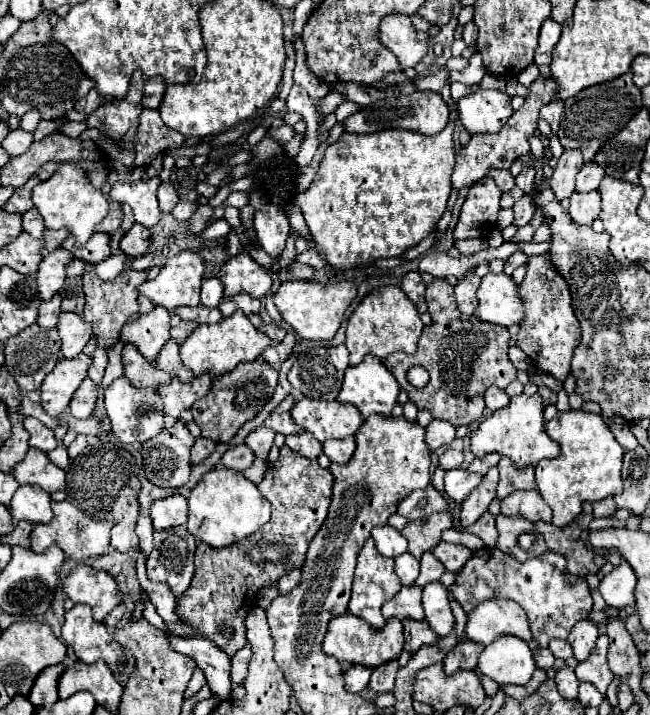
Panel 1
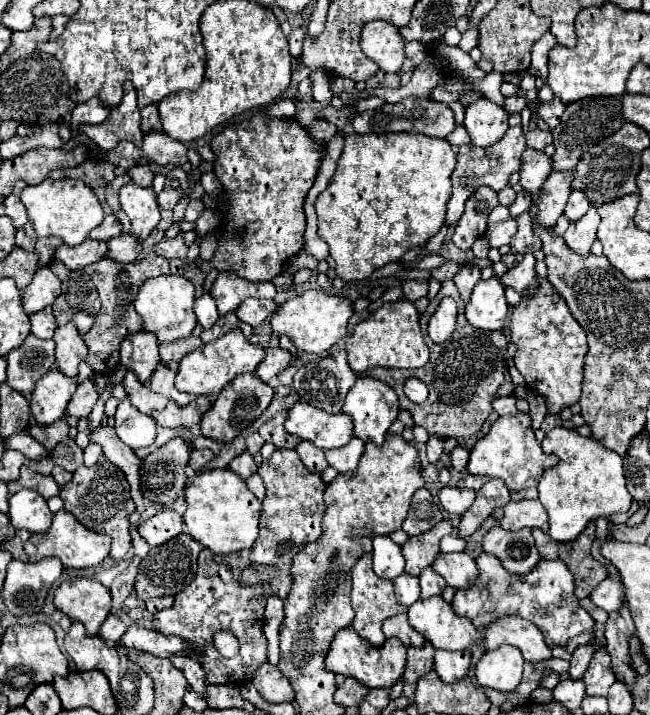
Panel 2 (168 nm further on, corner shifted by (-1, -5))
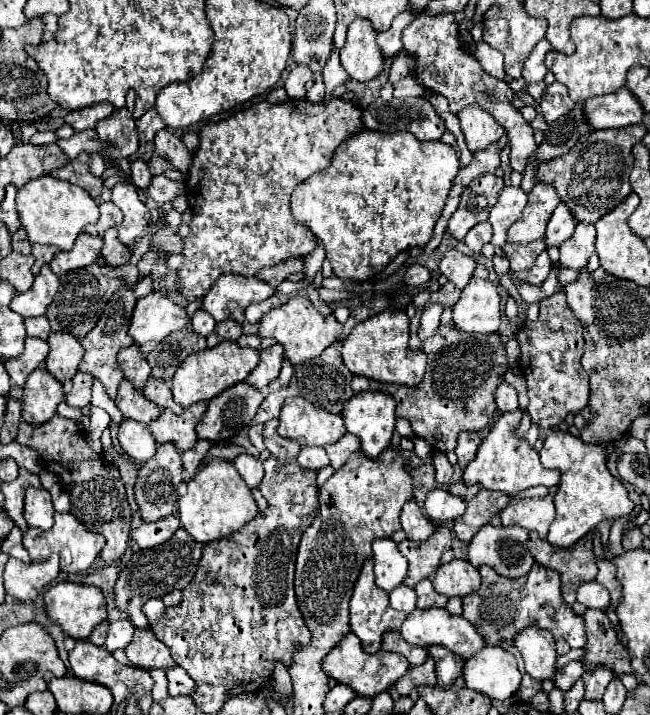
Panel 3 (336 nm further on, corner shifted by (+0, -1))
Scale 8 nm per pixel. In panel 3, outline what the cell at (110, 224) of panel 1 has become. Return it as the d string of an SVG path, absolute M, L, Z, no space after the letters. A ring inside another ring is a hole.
M103 202L99 208L101 208L101 218L99 218L99 222L97 222L97 224L91 224L91 226L85 226L85 232L91 234L91 236L95 236L95 238L103 238L103 232L105 232L107 228L115 228L115 226L119 226L121 220L123 220L121 210L119 210L113 202Z

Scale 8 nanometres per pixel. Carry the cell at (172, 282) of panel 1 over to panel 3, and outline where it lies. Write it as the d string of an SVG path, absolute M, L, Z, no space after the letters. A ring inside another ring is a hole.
M151 292L135 304L129 336L139 346L141 354L147 356L165 336L185 328L187 324L189 316L185 308L159 292Z

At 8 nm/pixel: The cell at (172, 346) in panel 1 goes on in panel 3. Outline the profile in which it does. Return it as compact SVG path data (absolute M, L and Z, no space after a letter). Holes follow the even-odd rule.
M149 378L147 386L143 388L143 396L145 396L145 398L149 398L151 402L155 402L155 404L157 404L157 406L161 406L161 408L169 408L169 410L173 410L175 414L181 414L181 412L183 412L183 408L181 408L179 404L175 404L175 402L173 402L171 390L169 390L167 382L163 382L163 380Z

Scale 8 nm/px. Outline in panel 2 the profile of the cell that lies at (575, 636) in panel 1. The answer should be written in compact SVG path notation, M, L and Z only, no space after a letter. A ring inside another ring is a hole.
M586 644L586 646L578 646L574 652L572 652L572 660L570 660L570 678L582 678L582 674L586 672L588 664L590 664L590 658L594 654L594 646L592 644Z

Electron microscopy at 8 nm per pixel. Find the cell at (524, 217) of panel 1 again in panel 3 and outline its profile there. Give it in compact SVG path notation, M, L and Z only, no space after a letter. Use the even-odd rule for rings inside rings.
M537 240L537 242L531 242L531 244L505 244L503 246L503 252L507 254L509 262L511 262L511 272L513 272L513 278L511 282L517 284L515 280L519 282L525 282L525 276L529 274L537 254L541 254L545 250L545 242L543 240Z

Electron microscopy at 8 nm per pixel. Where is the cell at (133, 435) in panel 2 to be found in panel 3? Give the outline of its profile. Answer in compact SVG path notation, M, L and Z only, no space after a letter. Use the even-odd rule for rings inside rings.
M133 420L121 422L117 440L121 450L133 460L137 460L139 464L145 464L157 450L157 444L151 438L151 432L147 430L147 426L141 426L139 422L133 422Z

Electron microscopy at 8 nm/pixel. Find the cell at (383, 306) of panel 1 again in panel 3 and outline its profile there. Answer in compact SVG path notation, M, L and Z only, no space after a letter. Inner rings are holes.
M391 308L357 324L351 330L351 334L343 340L341 356L345 366L355 376L365 376L377 382L399 384L409 388L421 384L427 366L427 356L423 350L409 350L409 318L405 310L391 310Z

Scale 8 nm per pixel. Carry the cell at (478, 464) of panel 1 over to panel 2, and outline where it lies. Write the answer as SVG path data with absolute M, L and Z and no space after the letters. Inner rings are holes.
M466 472L462 478L460 478L460 482L458 482L458 486L460 488L470 488L470 490L478 490L480 486L484 486L486 482L488 482L490 478L488 476L474 476L474 474L470 474L470 472Z

